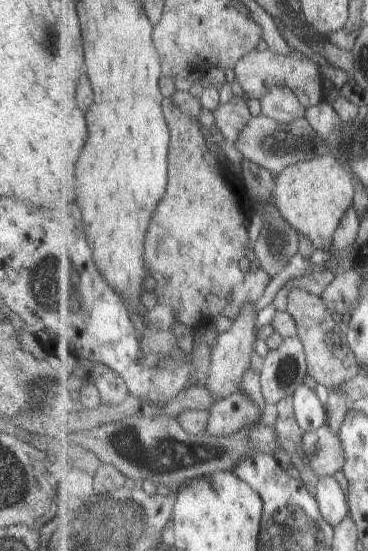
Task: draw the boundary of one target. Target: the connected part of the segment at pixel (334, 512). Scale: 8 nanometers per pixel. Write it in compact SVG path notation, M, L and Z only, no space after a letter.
M323 476L322 481L318 484L317 496L323 517L332 526L341 525L349 515L352 515L350 497L337 477Z

